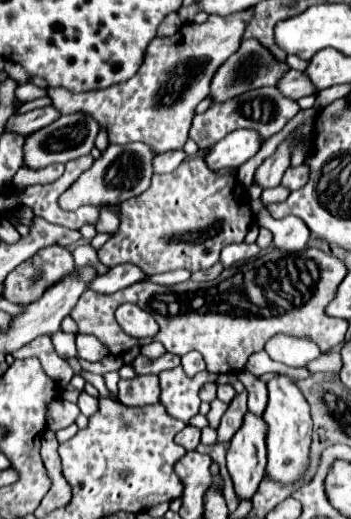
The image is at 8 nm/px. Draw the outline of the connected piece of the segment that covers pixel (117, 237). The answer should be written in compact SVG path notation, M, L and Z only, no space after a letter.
M189 159L173 173L155 175L149 191L119 203L117 211L119 229L97 251L99 263L115 267L127 261L139 265L147 275L213 267L221 249L229 243L241 243L255 219L237 173L215 175L207 171L203 159Z

